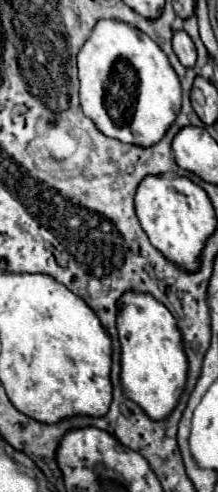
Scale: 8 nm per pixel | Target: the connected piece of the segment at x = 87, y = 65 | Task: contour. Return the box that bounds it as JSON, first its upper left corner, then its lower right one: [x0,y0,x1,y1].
[78,20,182,146]

